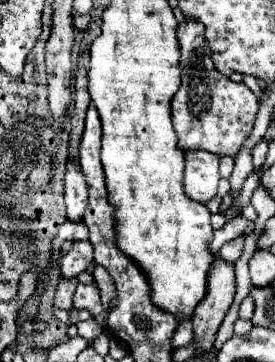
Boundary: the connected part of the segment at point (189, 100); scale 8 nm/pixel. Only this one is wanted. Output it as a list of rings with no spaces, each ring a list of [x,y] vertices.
[[[183,22],[177,28],[181,48],[181,88],[173,96],[173,126],[179,136],[179,148],[201,148],[217,156],[235,158],[243,140],[253,130],[259,102],[243,82],[233,82],[213,68],[211,52],[203,40],[199,22]]]

